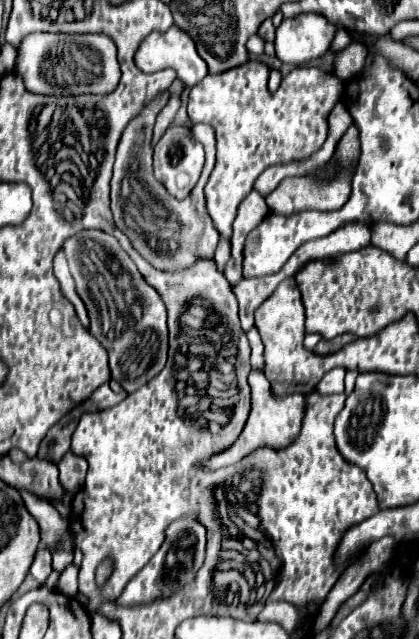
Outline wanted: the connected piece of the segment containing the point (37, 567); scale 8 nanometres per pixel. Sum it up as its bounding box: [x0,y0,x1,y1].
[30,549,52,585]

